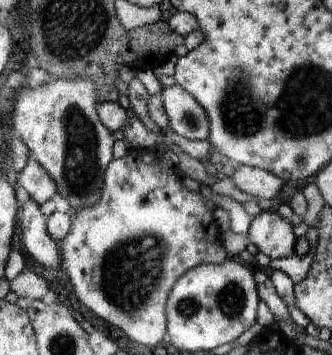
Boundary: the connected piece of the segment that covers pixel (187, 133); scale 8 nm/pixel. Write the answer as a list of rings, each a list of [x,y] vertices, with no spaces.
[[[178,84],[163,87],[163,106],[169,119],[168,129],[189,140],[209,139],[210,128],[204,108]]]

